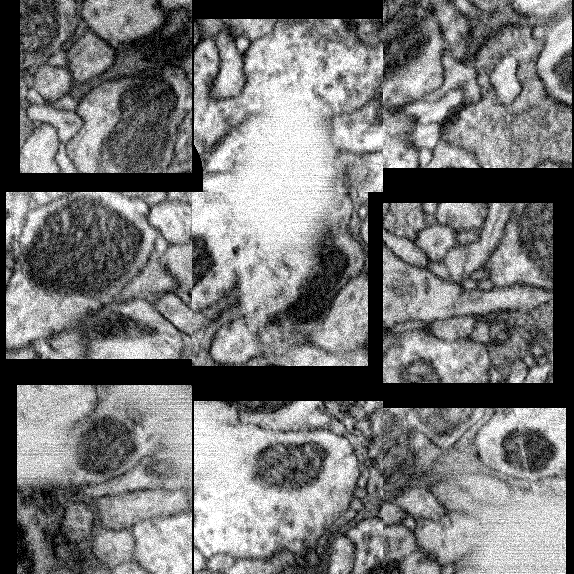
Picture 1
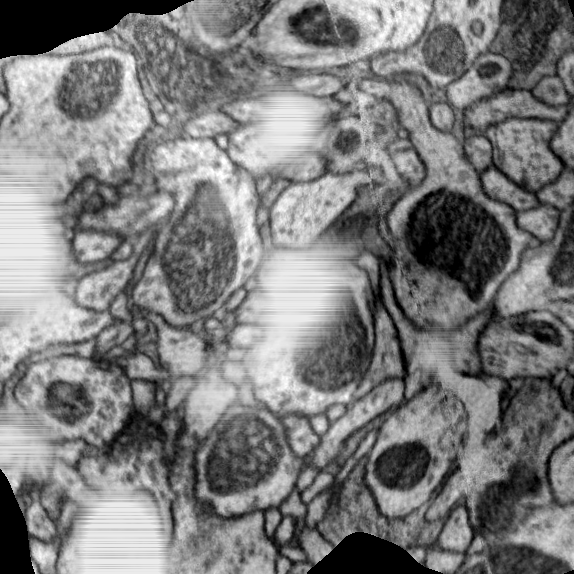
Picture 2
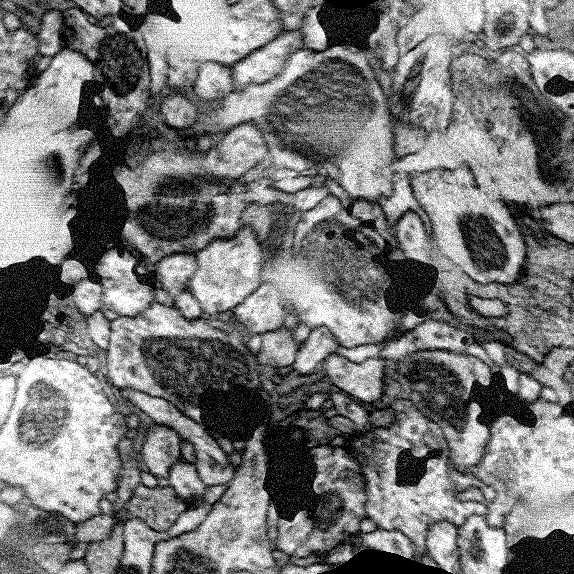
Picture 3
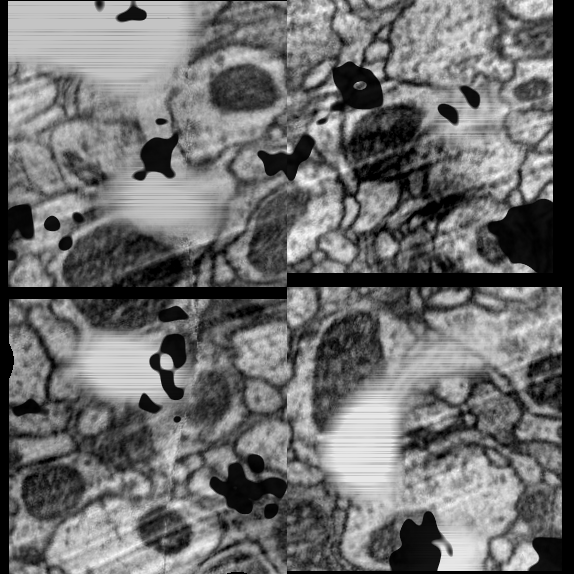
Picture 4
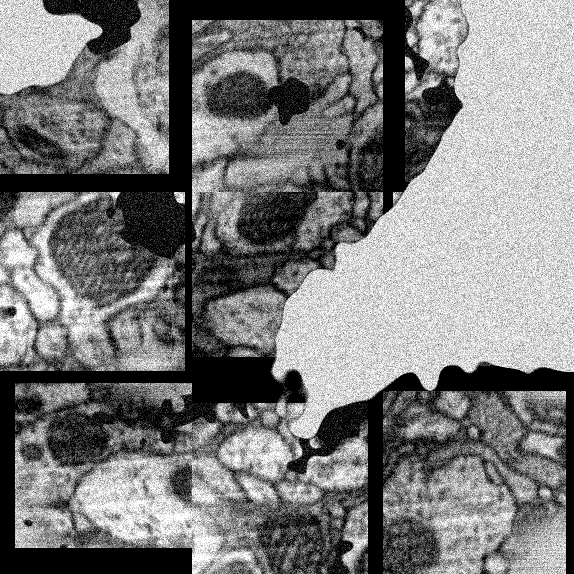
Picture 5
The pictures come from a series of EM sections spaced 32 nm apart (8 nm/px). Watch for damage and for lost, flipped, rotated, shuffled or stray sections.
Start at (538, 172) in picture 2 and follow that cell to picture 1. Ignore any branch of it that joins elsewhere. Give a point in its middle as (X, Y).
(165, 545)

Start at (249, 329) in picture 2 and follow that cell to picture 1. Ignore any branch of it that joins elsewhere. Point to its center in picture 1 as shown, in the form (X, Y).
(67, 123)

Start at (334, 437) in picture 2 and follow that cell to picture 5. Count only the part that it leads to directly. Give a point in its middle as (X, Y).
(243, 173)

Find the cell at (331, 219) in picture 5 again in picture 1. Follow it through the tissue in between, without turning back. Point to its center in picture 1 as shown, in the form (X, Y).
(129, 126)

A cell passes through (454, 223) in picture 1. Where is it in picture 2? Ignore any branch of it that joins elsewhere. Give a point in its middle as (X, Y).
(130, 217)

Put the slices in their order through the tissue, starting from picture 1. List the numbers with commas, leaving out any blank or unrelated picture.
1, 3, 4, 5, 2

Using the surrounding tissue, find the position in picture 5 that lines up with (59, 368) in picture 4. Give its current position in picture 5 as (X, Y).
(47, 331)

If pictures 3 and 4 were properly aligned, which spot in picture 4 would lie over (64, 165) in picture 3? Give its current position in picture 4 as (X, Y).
(147, 510)

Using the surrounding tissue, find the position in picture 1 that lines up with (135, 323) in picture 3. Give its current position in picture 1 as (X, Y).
(410, 554)

